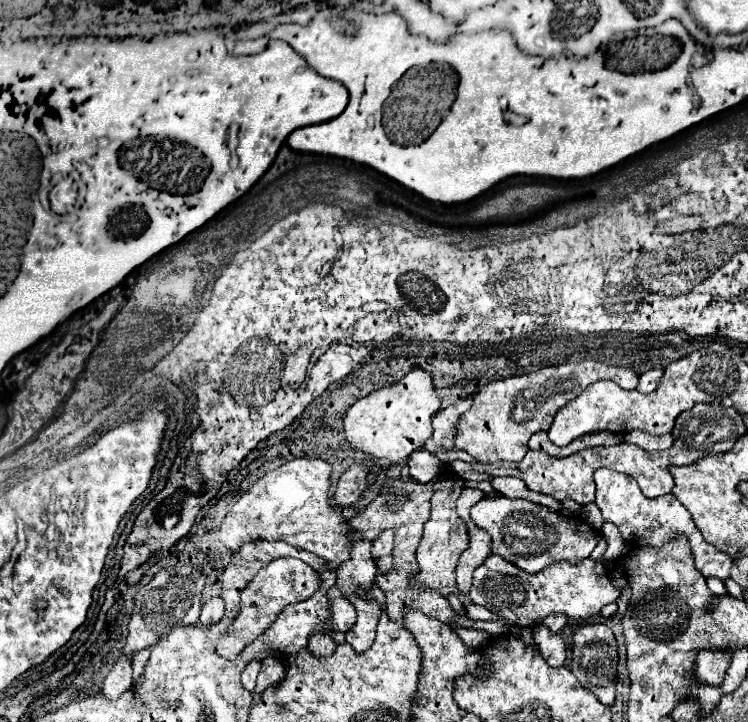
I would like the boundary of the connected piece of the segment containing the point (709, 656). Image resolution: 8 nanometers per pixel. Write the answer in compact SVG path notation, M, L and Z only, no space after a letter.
M702 649L702 651L696 653L692 679L696 683L720 687L730 661L732 661L732 651L730 649L708 649L708 651Z

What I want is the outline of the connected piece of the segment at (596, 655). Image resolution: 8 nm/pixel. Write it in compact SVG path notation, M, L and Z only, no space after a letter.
M584 625L574 633L574 651L572 651L572 673L578 681L590 689L600 703L612 705L616 691L616 665L618 665L618 643L608 625Z

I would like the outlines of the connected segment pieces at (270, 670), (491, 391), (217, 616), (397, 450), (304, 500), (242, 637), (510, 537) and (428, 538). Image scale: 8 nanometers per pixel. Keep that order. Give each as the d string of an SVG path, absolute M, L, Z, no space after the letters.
M268 657L261 661L261 668L256 681L256 689L252 691L253 704L258 703L261 693L266 687L276 687L285 677L285 666L275 658Z
M580 361L560 367L544 367L536 373L518 375L502 381L494 381L474 393L474 405L460 417L456 447L466 451L478 463L496 461L519 462L528 451L528 439L536 431L548 431L556 411L570 399L580 395L588 385L600 379L610 379L622 389L636 389L638 373L626 367L612 367L600 361Z
M220 595L210 597L204 605L202 605L202 613L200 613L200 623L202 625L212 625L216 621L220 621L224 615L224 601Z
M412 369L398 383L372 391L348 409L344 415L346 441L352 449L368 455L372 473L382 473L392 465L404 463L414 451L424 447L432 435L430 421L440 411L440 403L432 377L422 369Z
M294 459L264 477L260 477L230 509L220 525L220 541L236 551L240 545L256 539L286 541L320 555L326 561L344 563L350 559L346 521L330 505L330 471L332 467L322 459Z
M294 557L274 559L266 567L262 567L256 573L256 577L246 585L246 589L242 591L240 613L232 621L232 625L226 629L226 633L218 639L216 653L224 659L234 659L248 643L252 643L264 629L268 629L272 625L276 615L286 605L306 601L308 597L312 597L320 587L320 575L316 575L316 573L318 571L314 571L310 565L306 565L304 561L294 559Z
M482 499L470 509L470 517L480 529L490 533L492 553L528 573L538 573L562 559L570 563L586 559L598 543L598 533L586 521L566 517L526 499Z
M448 469L440 473L438 481L440 483L434 485L434 495L432 495L432 513L424 525L424 535L416 549L416 563L418 563L420 571L410 577L410 587L432 589L432 591L438 591L440 595L448 597L448 595L456 593L454 567L456 567L460 553L468 547L468 529L456 513L456 499L460 497L464 483L460 481L460 477L452 475L452 471L448 471Z

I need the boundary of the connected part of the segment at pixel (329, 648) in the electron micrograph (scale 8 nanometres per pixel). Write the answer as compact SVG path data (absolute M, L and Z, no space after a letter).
M314 633L312 641L308 641L308 649L316 655L328 655L334 651L334 647L336 647L336 643L324 633Z

